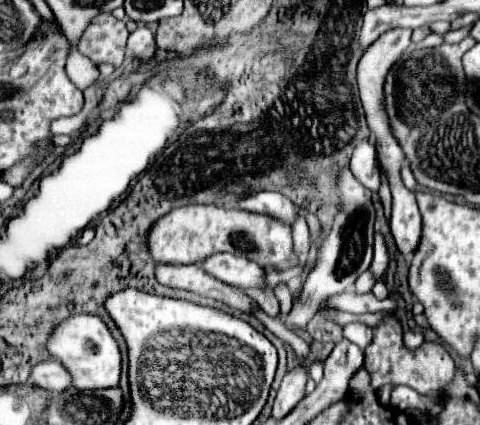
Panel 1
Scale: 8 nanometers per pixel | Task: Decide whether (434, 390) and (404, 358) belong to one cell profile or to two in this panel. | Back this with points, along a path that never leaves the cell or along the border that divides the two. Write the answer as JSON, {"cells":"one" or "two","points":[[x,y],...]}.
{"cells":"one","points":[[424,371]]}

